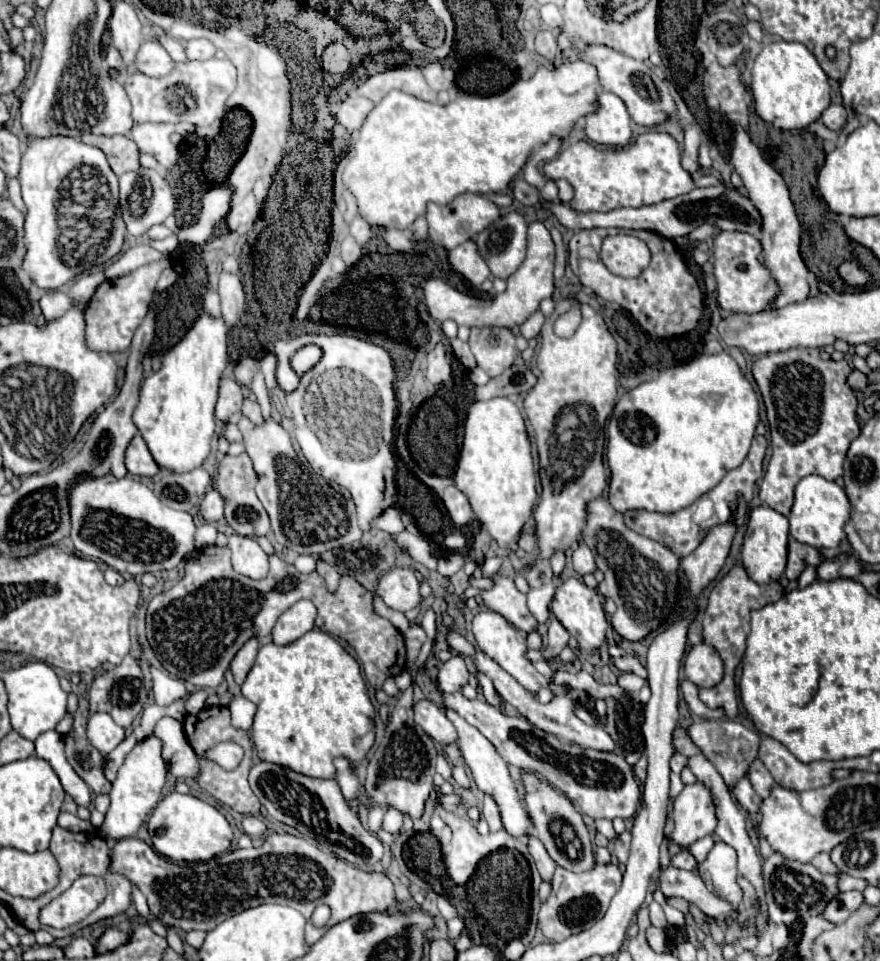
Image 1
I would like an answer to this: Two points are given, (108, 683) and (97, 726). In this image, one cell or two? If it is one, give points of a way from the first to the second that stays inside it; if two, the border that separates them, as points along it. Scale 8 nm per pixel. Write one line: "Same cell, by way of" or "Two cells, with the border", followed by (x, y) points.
Two cells, with the border (89, 716), (92, 716), (94, 715), (94, 713), (99, 712), (107, 713), (120, 727), (123, 727), (127, 732)

